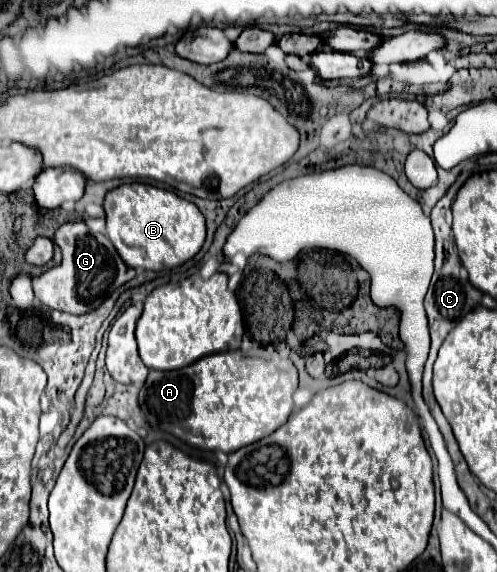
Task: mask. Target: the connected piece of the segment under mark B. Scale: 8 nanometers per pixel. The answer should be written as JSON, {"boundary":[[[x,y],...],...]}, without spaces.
{"boundary":[[[121,184],[107,192],[105,202],[107,236],[117,248],[123,262],[131,268],[167,270],[191,260],[205,242],[205,218],[199,208],[179,198],[175,192],[149,184]]]}

